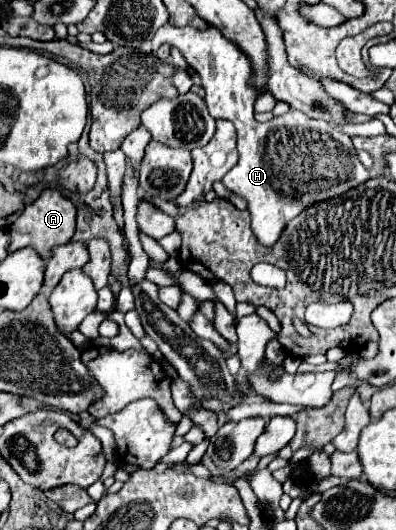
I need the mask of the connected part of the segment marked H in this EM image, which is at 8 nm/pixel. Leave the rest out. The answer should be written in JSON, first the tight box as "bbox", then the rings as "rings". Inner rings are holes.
{"bbox":[153,23,371,245],"rings":[[[167,23],[157,29],[153,49],[159,49],[163,43],[177,47],[189,67],[199,73],[211,117],[229,119],[237,129],[239,161],[223,177],[223,185],[247,201],[251,229],[261,245],[275,245],[285,225],[309,205],[325,201],[327,197],[339,197],[371,179],[371,173],[357,159],[351,137],[327,121],[305,117],[301,111],[289,111],[267,123],[257,123],[253,119],[253,107],[259,91],[251,85],[253,63],[217,27],[209,25],[205,31],[199,31]]]}

